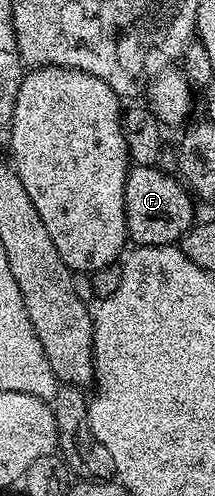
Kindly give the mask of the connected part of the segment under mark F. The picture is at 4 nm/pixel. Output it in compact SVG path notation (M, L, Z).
M150 164L134 165L125 182L125 222L130 243L135 246L178 245L196 223L192 193L182 179L162 172L162 167Z

